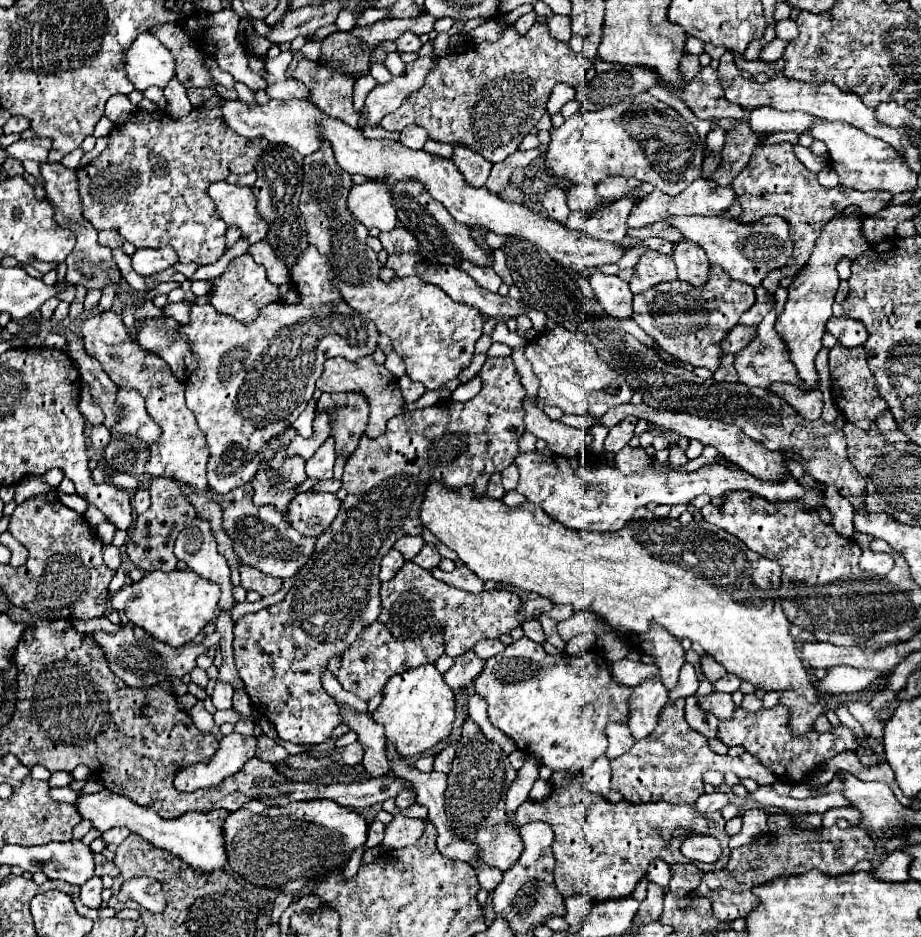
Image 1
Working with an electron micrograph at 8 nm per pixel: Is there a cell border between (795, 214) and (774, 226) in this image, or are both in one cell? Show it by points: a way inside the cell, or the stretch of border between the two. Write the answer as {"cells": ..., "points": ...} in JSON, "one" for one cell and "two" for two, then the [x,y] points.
{"cells":"two","points":[[736,219],[741,223],[748,224],[760,221],[766,216],[778,215],[786,219],[790,225],[790,238],[793,240],[793,252],[786,264]]}

